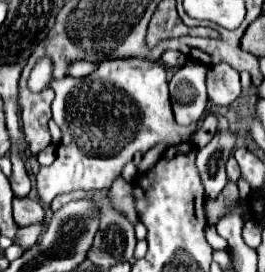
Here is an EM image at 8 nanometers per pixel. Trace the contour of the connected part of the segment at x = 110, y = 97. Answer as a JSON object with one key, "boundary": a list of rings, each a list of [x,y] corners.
{"boundary":[[[107,59],[97,63],[95,71],[85,79],[63,77],[53,83],[55,99],[53,99],[53,121],[59,125],[63,137],[57,145],[55,161],[49,167],[41,167],[37,173],[37,191],[39,199],[49,205],[57,195],[69,191],[97,191],[109,189],[121,169],[133,161],[135,153],[145,153],[155,143],[181,143],[189,141],[189,135],[197,131],[197,125],[179,127],[175,123],[169,89],[167,89],[167,71],[161,61],[147,61],[147,59]]]}

